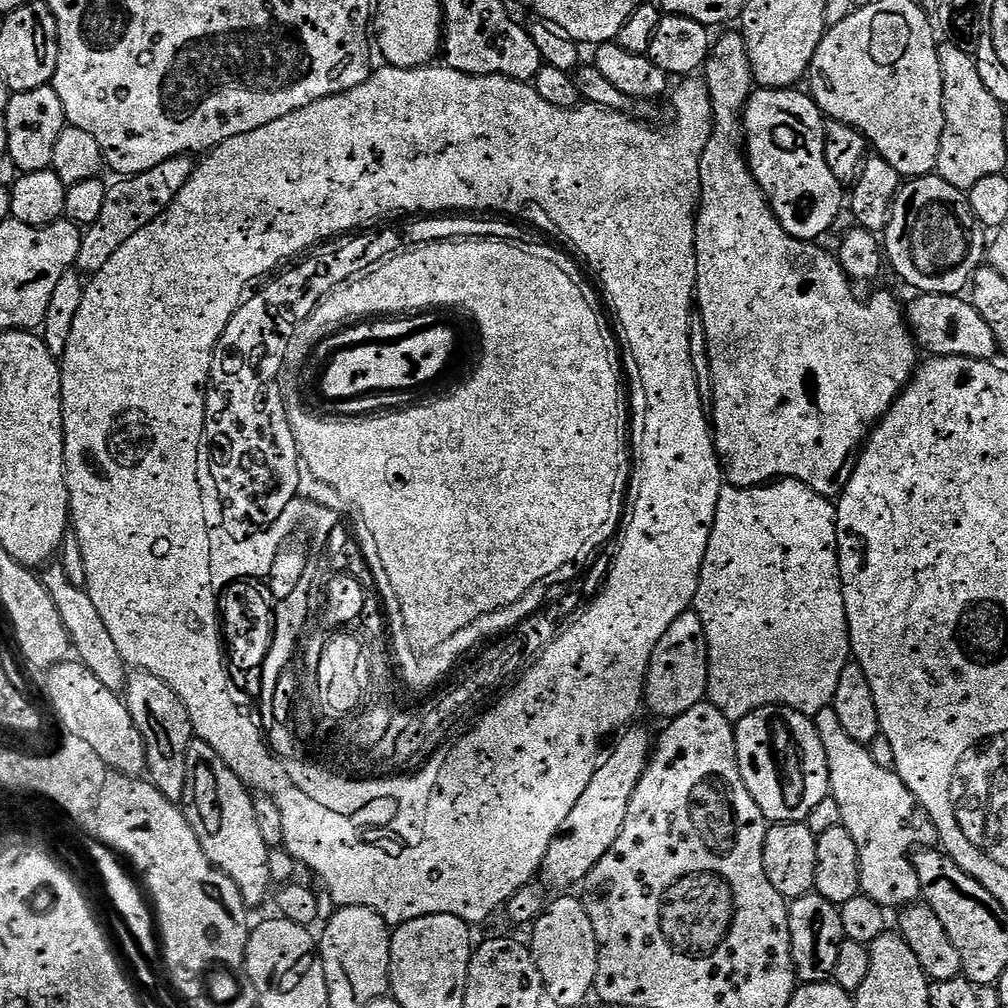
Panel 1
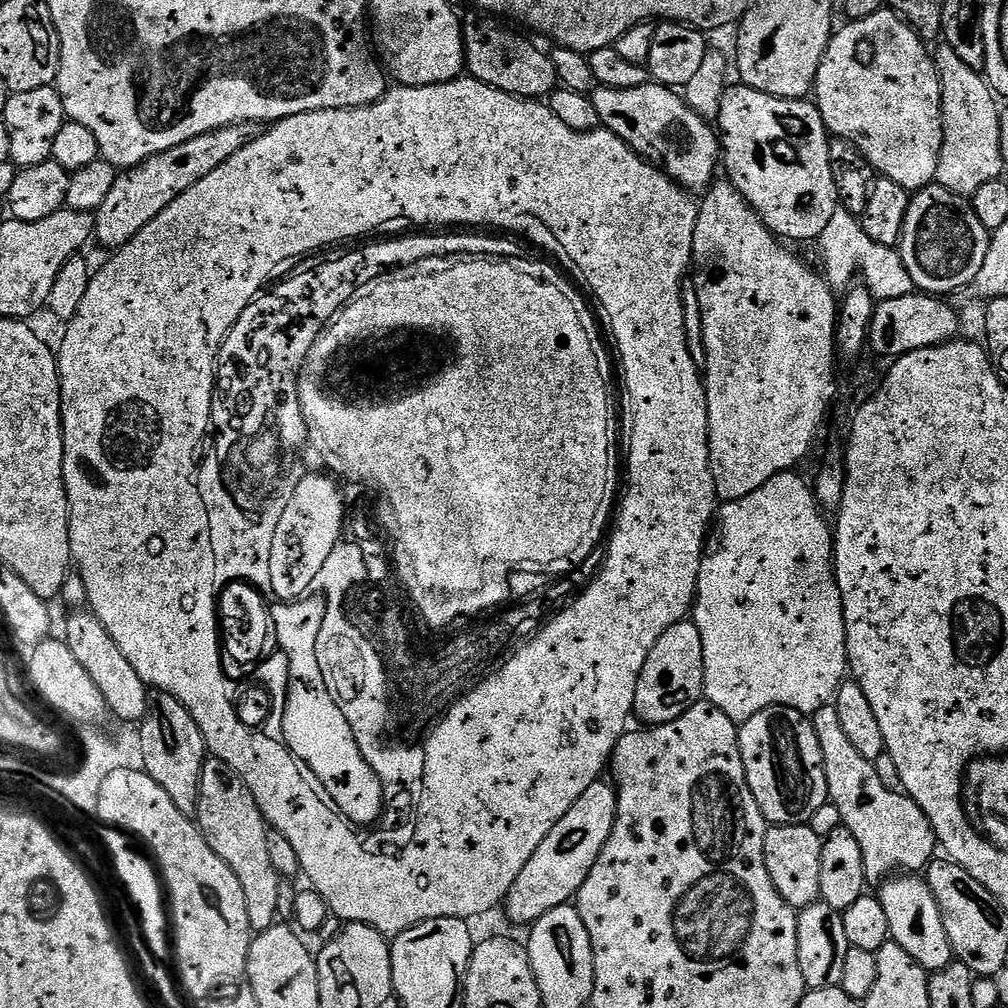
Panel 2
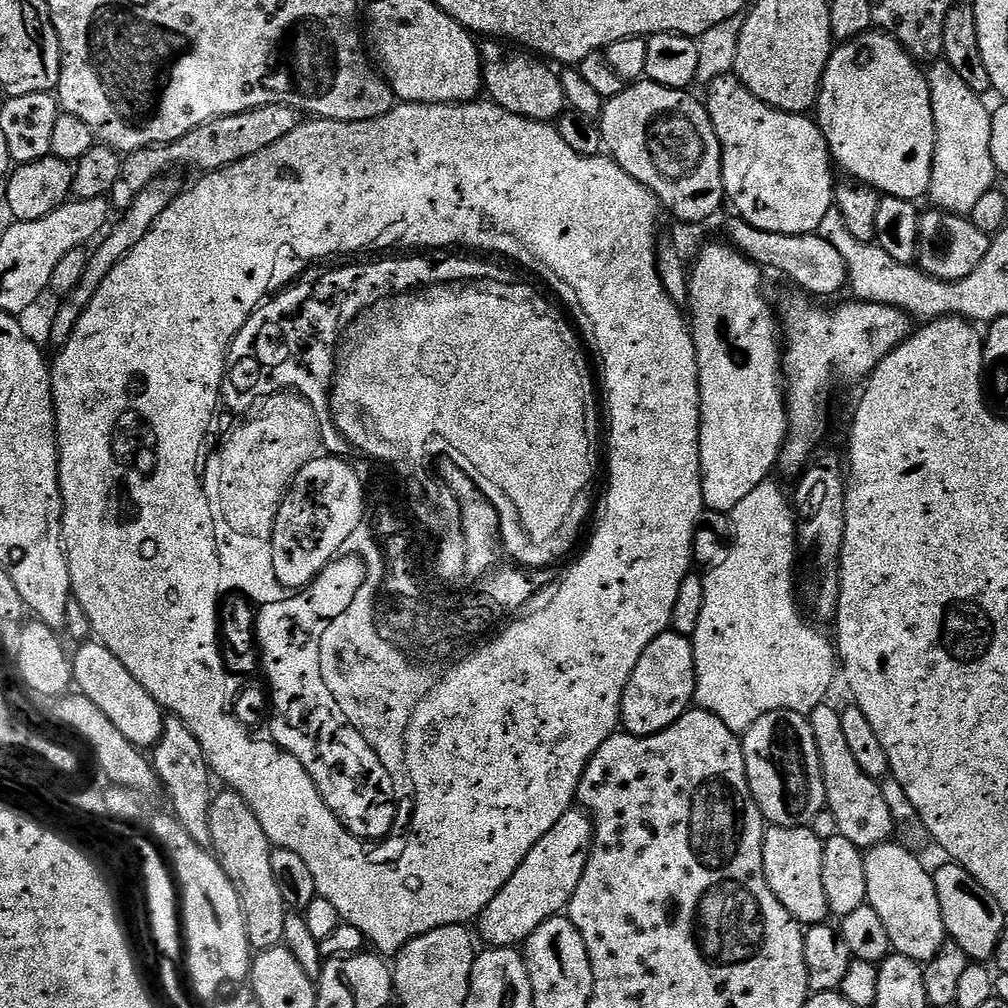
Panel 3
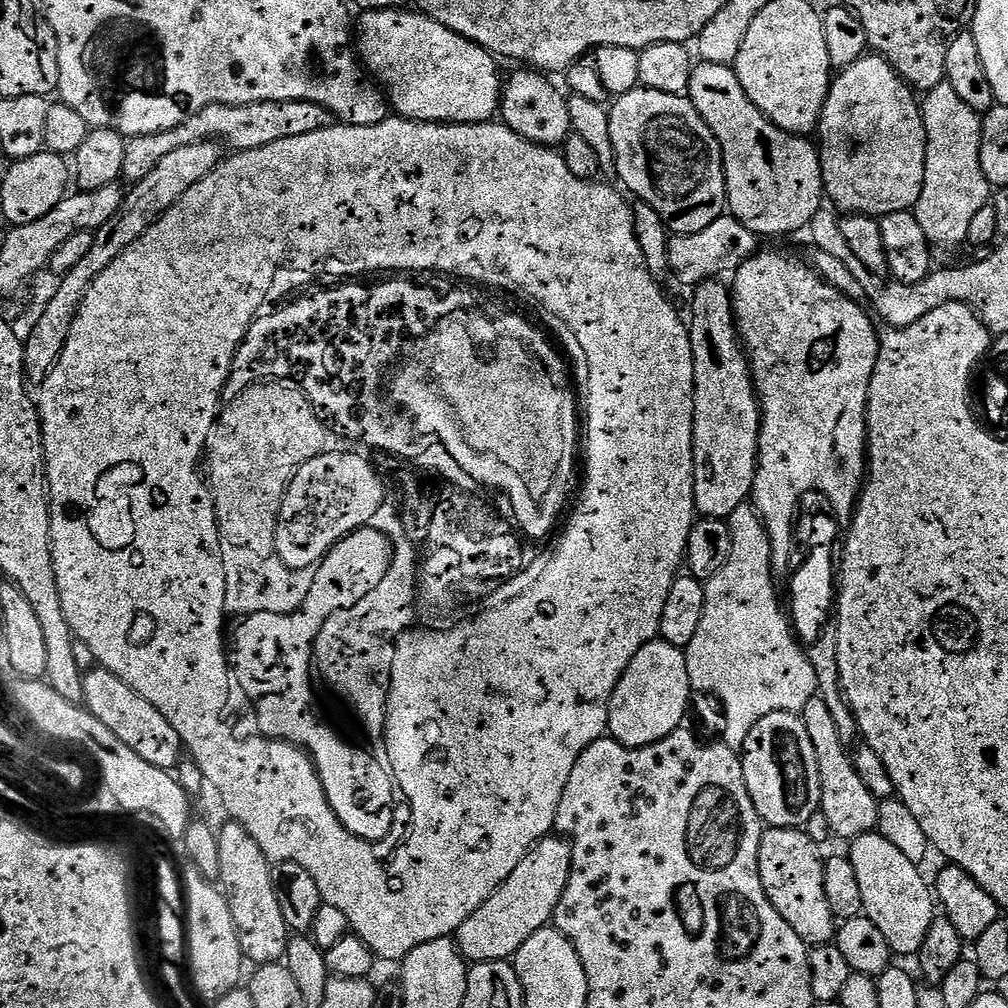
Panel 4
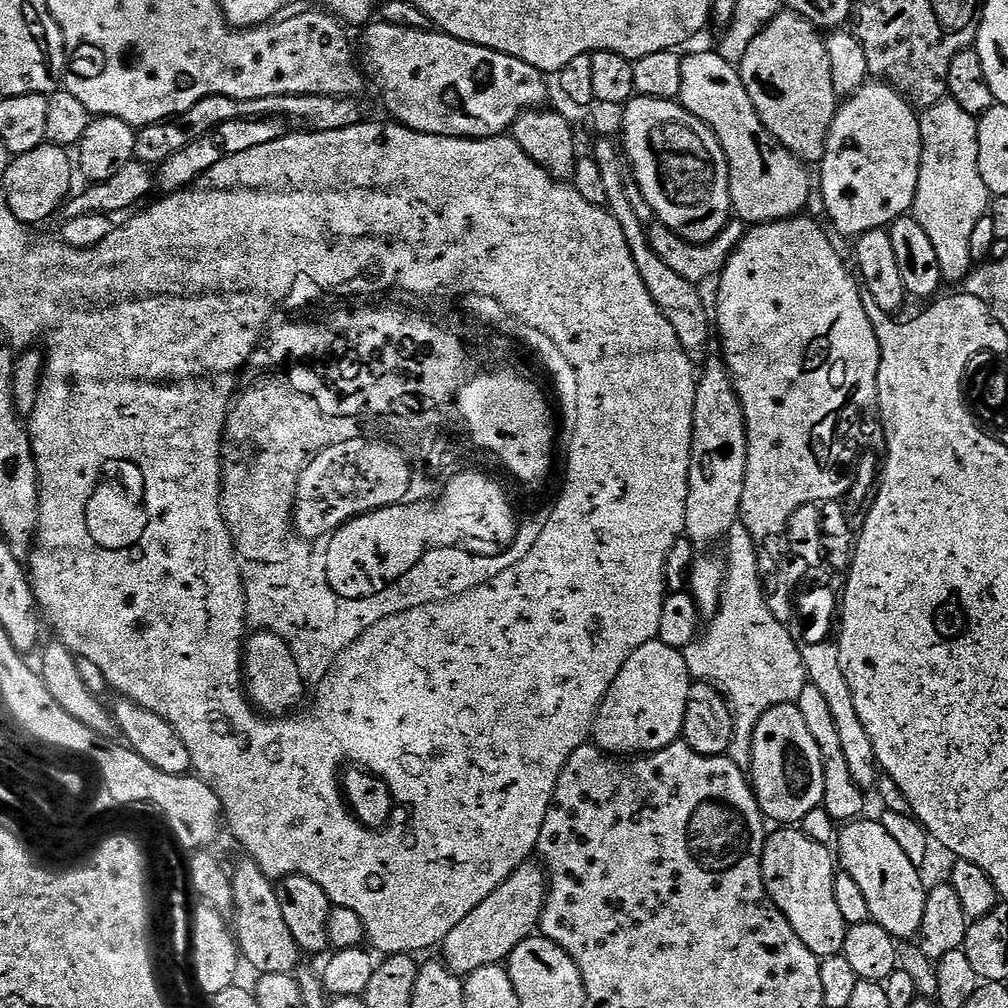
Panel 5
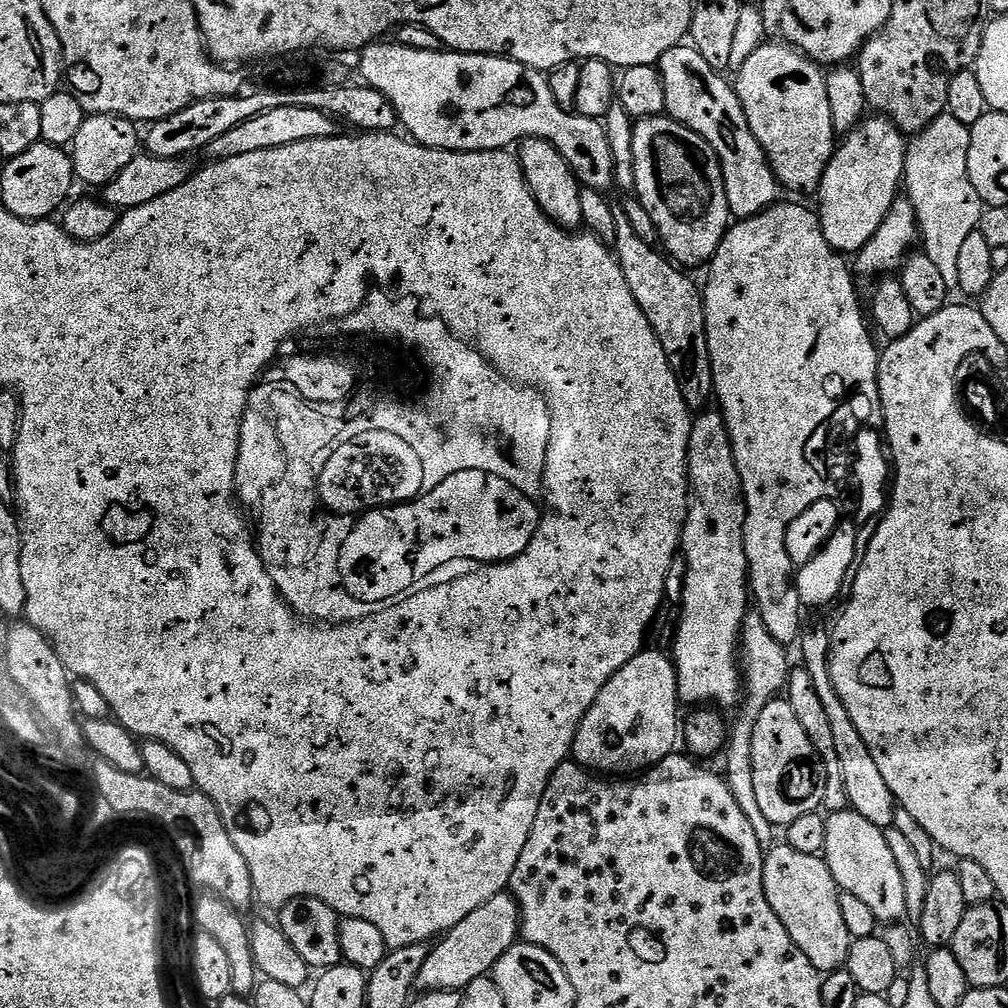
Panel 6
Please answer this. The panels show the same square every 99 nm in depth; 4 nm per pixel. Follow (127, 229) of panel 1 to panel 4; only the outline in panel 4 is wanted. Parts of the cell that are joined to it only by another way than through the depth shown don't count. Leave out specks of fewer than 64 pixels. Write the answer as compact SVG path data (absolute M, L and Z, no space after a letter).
M287 100L286 102L254 102L253 104L211 104L198 114L186 118L174 130L166 130L158 134L142 134L127 137L126 159L123 179L135 182L146 178L166 154L179 150L182 146L190 146L194 142L215 140L223 142L229 149L236 152L254 150L262 146L270 146L270 142L282 142L282 138L299 138L302 134L314 134L314 130L331 128L334 117L330 110L305 100Z

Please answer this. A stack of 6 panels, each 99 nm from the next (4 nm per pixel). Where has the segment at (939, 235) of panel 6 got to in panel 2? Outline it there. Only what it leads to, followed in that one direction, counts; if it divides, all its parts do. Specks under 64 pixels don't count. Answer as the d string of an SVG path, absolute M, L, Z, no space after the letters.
M941 43L939 47L935 49L934 59L942 90L944 137L935 183L956 196L971 198L978 186L1005 175L1006 162L1000 149L1001 105L981 73L963 65L948 44Z

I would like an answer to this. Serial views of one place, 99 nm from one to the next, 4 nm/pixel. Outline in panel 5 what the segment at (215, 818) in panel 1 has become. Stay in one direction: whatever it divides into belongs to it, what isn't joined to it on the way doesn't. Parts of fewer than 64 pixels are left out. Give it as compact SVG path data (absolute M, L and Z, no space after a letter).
M243 859L230 872L234 892L230 920L233 920L236 947L240 949L243 963L249 964L256 974L295 973L301 963L302 953L294 942L294 934L290 934L290 929L286 927L286 918L282 918L276 884L252 859Z

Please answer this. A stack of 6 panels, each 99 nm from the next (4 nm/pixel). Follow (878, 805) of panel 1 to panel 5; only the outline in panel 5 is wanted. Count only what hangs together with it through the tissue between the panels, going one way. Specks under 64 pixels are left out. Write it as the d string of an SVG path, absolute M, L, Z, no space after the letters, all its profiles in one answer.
M808 683L802 694L796 699L796 709L802 714L806 727L810 729L810 738L818 746L822 754L822 774L824 775L824 802L826 814L837 822L851 822L861 819L864 812L865 793L854 782L850 774L850 766L846 766L846 754L842 754L842 742L838 742L838 729L834 727L834 718L830 714L830 706L826 706L826 697L818 690L818 686Z

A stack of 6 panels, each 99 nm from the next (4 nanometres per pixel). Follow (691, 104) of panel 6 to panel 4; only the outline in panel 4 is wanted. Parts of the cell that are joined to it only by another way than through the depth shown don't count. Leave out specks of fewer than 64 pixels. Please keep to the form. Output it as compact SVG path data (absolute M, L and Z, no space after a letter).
M697 63L692 69L686 95L698 110L698 114L702 114L706 126L710 126L716 141L720 143L724 155L724 177L728 191L727 211L738 217L760 238L788 236L791 232L803 233L809 227L815 212L826 200L817 145L813 141L811 144L811 139L795 136L792 132L774 126L774 122L765 118L762 110L758 110L758 106L750 102L746 90L742 90L742 82L738 82L735 67L727 64Z

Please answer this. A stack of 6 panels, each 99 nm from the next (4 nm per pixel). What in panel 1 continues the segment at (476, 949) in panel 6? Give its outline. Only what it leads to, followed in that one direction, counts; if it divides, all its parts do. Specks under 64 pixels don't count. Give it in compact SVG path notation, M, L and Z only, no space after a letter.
M629 727L623 733L625 736L613 746L612 753L603 757L594 778L590 778L590 786L586 786L574 810L570 810L566 822L562 822L562 830L554 842L550 842L550 850L546 850L544 865L539 871L549 889L568 890L571 884L579 885L588 877L590 870L598 866L602 854L618 842L618 834L622 834L622 826L626 822L626 810L630 810L630 798L634 798L634 790L646 770L654 747L654 736L646 729L636 727Z

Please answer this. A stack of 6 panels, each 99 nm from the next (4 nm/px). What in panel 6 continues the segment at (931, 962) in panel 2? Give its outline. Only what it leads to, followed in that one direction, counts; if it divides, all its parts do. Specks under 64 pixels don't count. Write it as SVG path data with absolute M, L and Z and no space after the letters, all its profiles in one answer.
M848 806L841 808L838 812L827 813L824 821L822 855L840 891L858 894L858 898L862 898L862 902L866 902L866 906L870 906L870 910L874 910L877 921L900 922L907 917L906 886L902 886L902 873L898 870L898 861L890 851L890 842L886 842L884 829L874 826L874 822L862 818L862 814L853 812Z

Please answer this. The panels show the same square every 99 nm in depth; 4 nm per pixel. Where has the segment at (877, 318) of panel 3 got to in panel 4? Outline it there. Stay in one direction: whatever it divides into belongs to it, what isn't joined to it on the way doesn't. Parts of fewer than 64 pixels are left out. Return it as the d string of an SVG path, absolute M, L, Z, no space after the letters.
M757 251L755 256L745 260L741 268L737 268L731 281L732 308L736 311L736 328L740 331L740 342L748 354L748 366L752 370L752 383L756 386L756 395L760 402L760 446L758 448L758 462L756 463L756 477L752 487L751 503L760 519L764 521L764 528L772 542L772 554L777 561L784 560L792 552L792 519L796 516L796 507L803 496L808 496L817 488L828 495L832 503L831 511L841 525L848 526L856 511L856 502L862 491L862 485L852 480L848 472L866 472L866 445L868 442L868 391L870 378L874 374L874 366L878 362L880 353L880 338L878 328L872 325L872 320L851 300L843 296L839 287L833 286L825 277L816 271L811 263L799 260L796 256L787 256L784 252Z

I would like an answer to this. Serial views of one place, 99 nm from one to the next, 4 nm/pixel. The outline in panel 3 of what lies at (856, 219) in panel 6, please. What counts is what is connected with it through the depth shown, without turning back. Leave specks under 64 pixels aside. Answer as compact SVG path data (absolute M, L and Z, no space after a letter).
M879 30L864 32L833 51L824 71L824 81L820 83L814 119L826 138L833 165L848 175L845 177L869 184L884 196L913 202L927 197L936 141L930 86L925 69L912 59L895 36Z

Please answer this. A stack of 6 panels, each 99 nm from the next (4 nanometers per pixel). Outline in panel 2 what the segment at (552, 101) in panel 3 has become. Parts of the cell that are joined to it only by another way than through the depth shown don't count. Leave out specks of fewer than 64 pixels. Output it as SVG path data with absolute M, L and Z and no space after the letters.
M496 18L463 21L464 62L469 77L486 86L501 88L514 96L525 98L547 98L556 91L558 81L554 62L547 51L535 48L524 36L503 28Z

